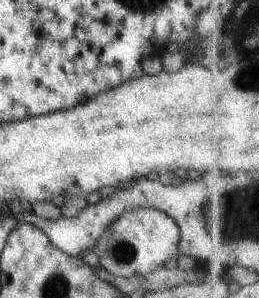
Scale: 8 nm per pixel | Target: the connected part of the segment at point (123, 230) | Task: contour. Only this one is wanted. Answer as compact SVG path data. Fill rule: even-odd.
M135 208L113 221L97 241L94 252L108 273L131 278L150 274L168 259L178 258L179 241L179 228L172 217L153 208Z

